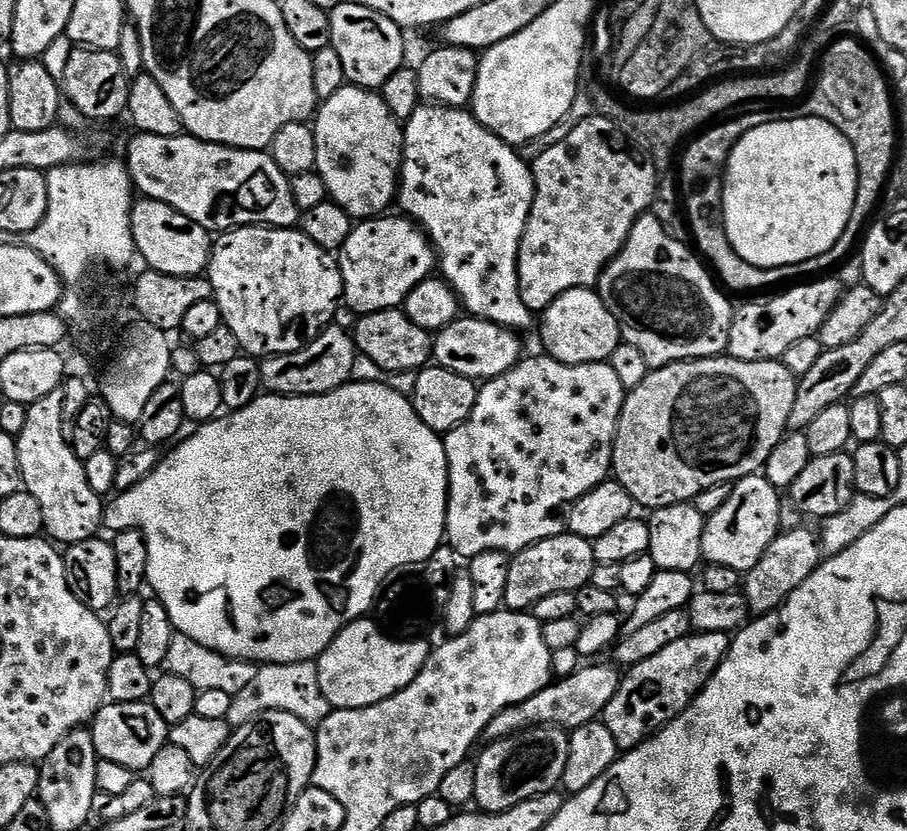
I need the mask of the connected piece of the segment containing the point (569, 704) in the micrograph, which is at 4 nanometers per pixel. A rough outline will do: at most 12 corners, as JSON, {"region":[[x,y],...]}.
{"region":[[581,666],[490,718],[490,745],[527,728],[600,720],[622,679]]}

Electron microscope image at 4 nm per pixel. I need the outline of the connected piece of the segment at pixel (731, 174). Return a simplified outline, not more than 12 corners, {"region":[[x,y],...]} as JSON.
{"region":[[803,114],[757,124],[722,177],[755,268],[808,266],[854,210],[856,152]]}

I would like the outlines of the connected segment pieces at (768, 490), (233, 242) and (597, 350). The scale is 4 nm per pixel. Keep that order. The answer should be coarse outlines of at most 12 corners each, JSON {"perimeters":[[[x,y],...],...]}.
{"perimeters":[[[762,474],[707,517],[703,559],[747,574],[780,535],[781,493]],[[296,228],[217,235],[206,279],[241,349],[302,350],[344,299]],[[570,290],[544,309],[543,351],[603,364],[622,343],[599,291]]]}

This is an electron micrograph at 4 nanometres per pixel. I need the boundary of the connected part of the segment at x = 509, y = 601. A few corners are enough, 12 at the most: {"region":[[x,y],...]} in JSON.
{"region":[[567,530],[512,556],[504,608],[592,582],[592,541]]}

